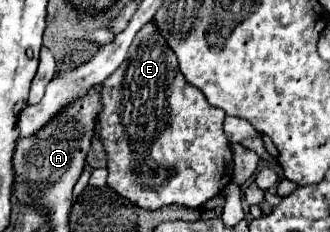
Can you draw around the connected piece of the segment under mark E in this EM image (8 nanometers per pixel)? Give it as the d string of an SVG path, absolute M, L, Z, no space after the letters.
M148 21L136 33L124 63L102 85L104 111L98 125L108 157L108 185L130 203L144 209L158 209L172 203L198 209L232 181L230 143L222 131L226 115L212 107L202 91L184 79L178 69L178 59L166 39L158 33L156 23Z

